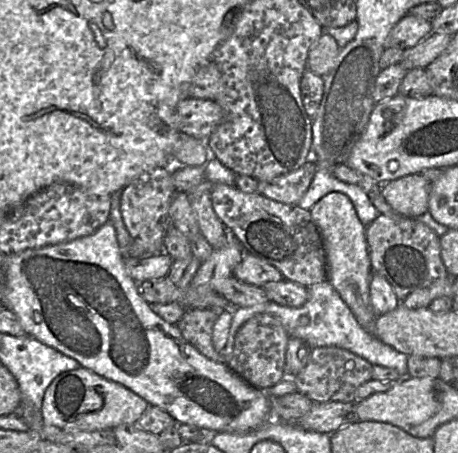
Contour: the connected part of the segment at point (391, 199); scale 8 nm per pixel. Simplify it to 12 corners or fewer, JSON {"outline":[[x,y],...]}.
{"outline":[[413,174],[380,191],[395,212],[417,218],[428,212],[431,185]]}

